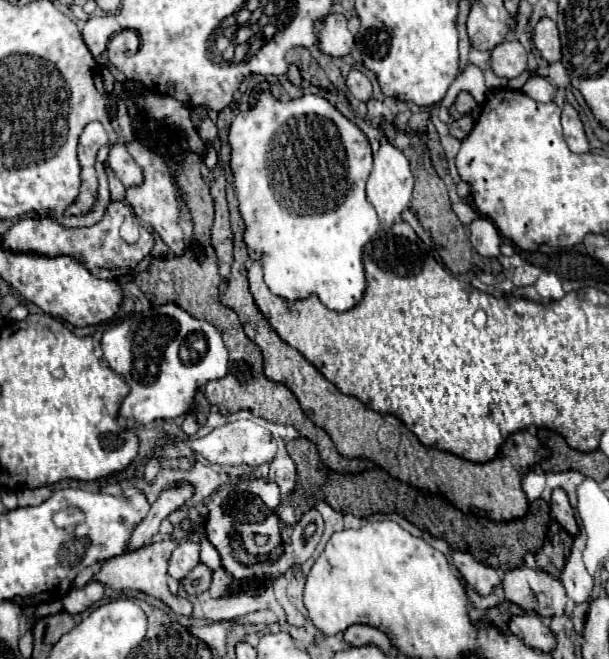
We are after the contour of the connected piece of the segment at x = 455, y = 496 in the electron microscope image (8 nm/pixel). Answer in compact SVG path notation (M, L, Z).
M220 112L218 118L218 136L222 140L222 150L220 150L220 164L226 172L226 196L228 196L228 206L230 206L230 224L232 224L232 234L234 234L234 262L232 262L232 272L226 280L220 282L220 302L228 308L232 308L242 326L246 336L256 342L262 350L264 356L264 376L268 380L286 384L294 396L298 398L302 410L306 416L320 428L324 428L338 452L344 458L368 458L380 468L384 468L392 478L404 480L406 484L412 484L420 490L430 490L432 494L448 496L456 508L462 512L476 510L478 514L496 520L496 522L506 522L514 518L522 518L528 512L528 500L526 494L522 492L520 480L524 474L530 472L532 466L536 466L544 458L542 444L536 436L530 436L526 430L514 432L506 438L502 444L500 452L496 458L484 464L474 464L470 460L464 460L456 454L442 452L436 448L428 448L420 444L420 440L394 416L390 414L378 414L366 408L360 400L354 396L342 394L332 382L328 382L296 348L288 346L266 322L266 318L260 314L260 310L254 304L254 298L248 290L248 280L246 280L246 260L248 260L248 250L242 240L242 230L244 222L238 212L238 196L234 190L234 178L230 172L230 144L228 144L228 128L232 124L232 112Z

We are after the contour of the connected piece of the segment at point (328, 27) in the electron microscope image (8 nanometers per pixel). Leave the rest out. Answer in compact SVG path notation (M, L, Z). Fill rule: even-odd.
M330 14L322 24L316 24L316 28L320 30L318 46L324 54L342 58L354 48L354 36L348 30L348 22L342 14Z

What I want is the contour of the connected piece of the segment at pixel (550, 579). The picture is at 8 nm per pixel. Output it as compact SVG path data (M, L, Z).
M520 566L504 576L504 596L526 612L538 616L562 616L566 592L558 578L546 570Z

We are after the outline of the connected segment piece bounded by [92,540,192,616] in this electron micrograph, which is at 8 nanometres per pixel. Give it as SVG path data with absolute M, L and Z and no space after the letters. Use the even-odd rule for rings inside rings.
M160 540L160 542L154 542L154 544L148 544L148 546L142 546L138 548L136 552L126 552L126 554L120 554L116 558L110 558L102 564L100 572L94 574L92 580L104 584L104 586L110 586L114 590L140 590L160 602L164 602L166 606L170 606L176 614L184 614L184 616L190 616L192 612L192 604L188 600L176 600L170 590L168 590L168 584L166 584L166 564L168 564L168 558L172 554L172 550L178 546L178 542L174 540Z

